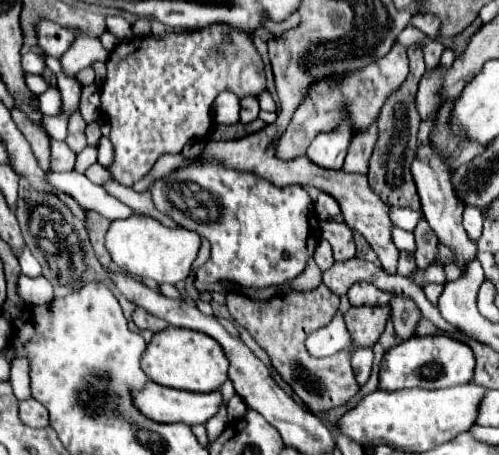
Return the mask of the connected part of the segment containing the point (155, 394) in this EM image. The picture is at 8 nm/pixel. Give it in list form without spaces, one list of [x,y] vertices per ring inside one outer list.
[[[151,379],[145,383],[143,389],[131,391],[133,405],[151,421],[157,423],[187,423],[187,425],[199,425],[207,423],[221,405],[221,393],[211,391],[205,395],[193,395],[191,391],[173,391],[171,387],[159,387],[159,383],[151,383]]]

